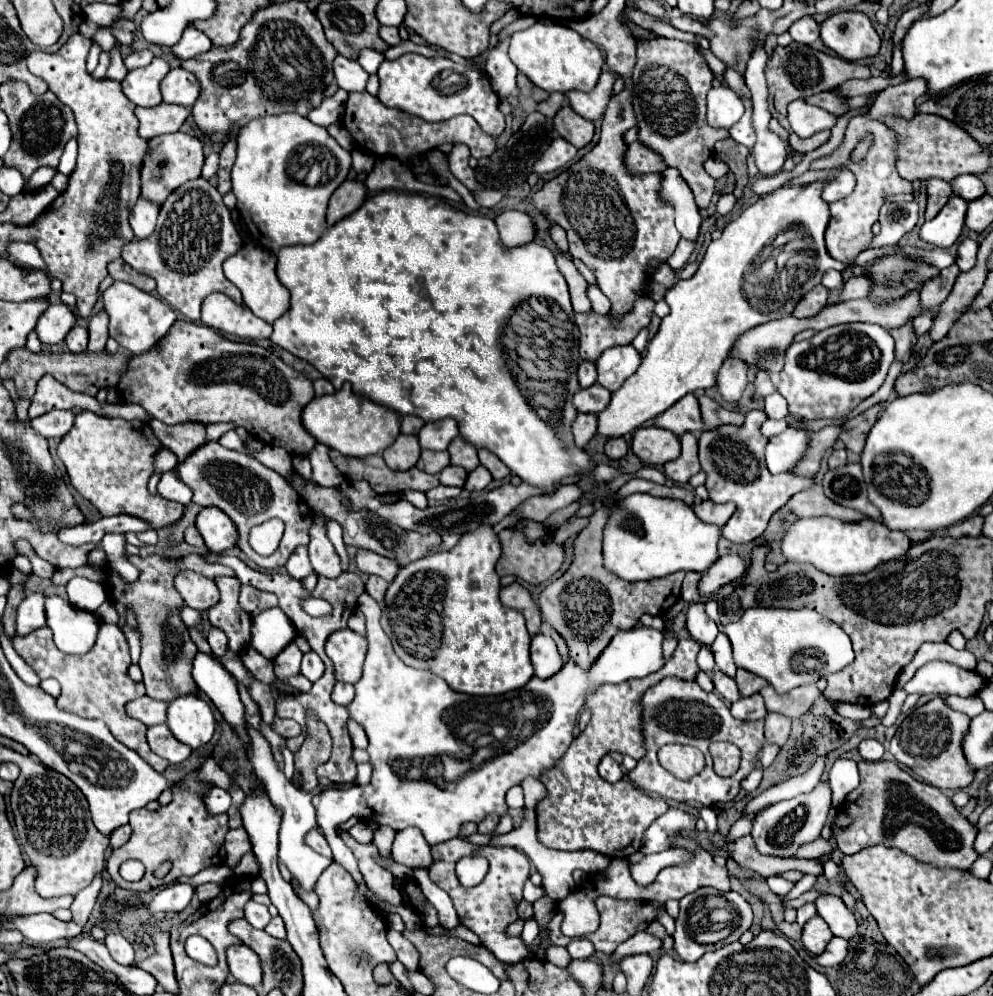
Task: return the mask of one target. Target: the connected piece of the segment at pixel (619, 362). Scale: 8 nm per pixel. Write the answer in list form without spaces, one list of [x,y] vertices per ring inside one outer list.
[[[613,346],[605,350],[595,366],[597,366],[597,384],[607,388],[609,392],[615,392],[641,364],[639,352],[629,346]]]

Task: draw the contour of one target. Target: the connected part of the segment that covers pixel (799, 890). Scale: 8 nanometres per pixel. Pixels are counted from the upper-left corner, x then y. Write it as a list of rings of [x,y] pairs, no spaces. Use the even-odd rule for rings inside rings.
[[[804,874],[803,877],[795,883],[794,888],[786,896],[780,897],[782,902],[798,898],[801,894],[809,891],[816,883],[816,877],[810,874]]]

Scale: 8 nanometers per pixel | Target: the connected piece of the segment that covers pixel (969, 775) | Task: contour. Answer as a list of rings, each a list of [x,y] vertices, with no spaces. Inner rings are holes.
[[[935,696],[927,704],[915,708],[901,722],[901,726],[897,728],[891,740],[889,750],[897,762],[911,768],[917,776],[921,776],[931,786],[937,786],[941,790],[967,788],[975,778],[975,770],[969,766],[969,762],[965,760],[965,754],[961,752],[961,740],[969,730],[969,720],[971,718],[967,714],[951,710],[945,704],[943,696]]]

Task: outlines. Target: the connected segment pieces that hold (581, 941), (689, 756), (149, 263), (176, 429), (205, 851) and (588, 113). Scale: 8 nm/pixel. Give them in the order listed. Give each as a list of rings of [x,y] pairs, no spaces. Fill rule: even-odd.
[[[575,938],[575,940],[567,946],[567,950],[569,950],[571,958],[575,958],[575,960],[589,960],[589,958],[595,954],[593,944],[591,944],[589,940],[585,940],[585,938]]]
[[[667,744],[658,751],[660,764],[679,778],[691,778],[701,772],[705,758],[697,748],[682,744]]]
[[[197,178],[169,194],[169,198],[161,204],[157,230],[145,240],[131,240],[125,244],[123,260],[137,272],[155,278],[159,296],[195,322],[201,316],[205,296],[213,292],[223,292],[235,302],[243,302],[241,292],[221,270],[221,264],[239,248],[241,236],[233,226],[231,212],[223,204],[223,196],[205,178]]]
[[[185,422],[185,424],[151,424],[155,436],[165,444],[165,448],[173,450],[179,460],[185,460],[193,448],[201,448],[205,444],[205,426],[201,422]]]
[[[195,772],[187,774],[177,788],[173,788],[173,802],[169,806],[161,806],[155,812],[147,812],[145,808],[135,810],[129,820],[131,820],[131,828],[133,834],[127,840],[125,846],[113,850],[111,858],[107,860],[107,872],[109,876],[125,890],[141,890],[141,892],[149,892],[153,888],[159,886],[167,886],[169,882],[175,882],[183,876],[195,876],[197,872],[209,868],[209,866],[217,866],[225,860],[225,850],[223,850],[223,840],[225,834],[229,830],[227,826],[227,814],[219,814],[219,816],[209,816],[205,810],[205,804],[201,800],[201,792],[209,790],[211,784],[201,784],[195,780]],[[171,858],[173,868],[171,874],[163,880],[153,878],[153,870],[163,862]],[[125,860],[141,860],[145,864],[145,876],[139,882],[127,882],[119,876],[119,866]]]
[[[601,72],[597,86],[591,92],[567,92],[569,104],[571,108],[583,116],[585,120],[599,120],[607,108],[607,102],[613,96],[613,82],[615,82],[615,74],[611,72]]]

